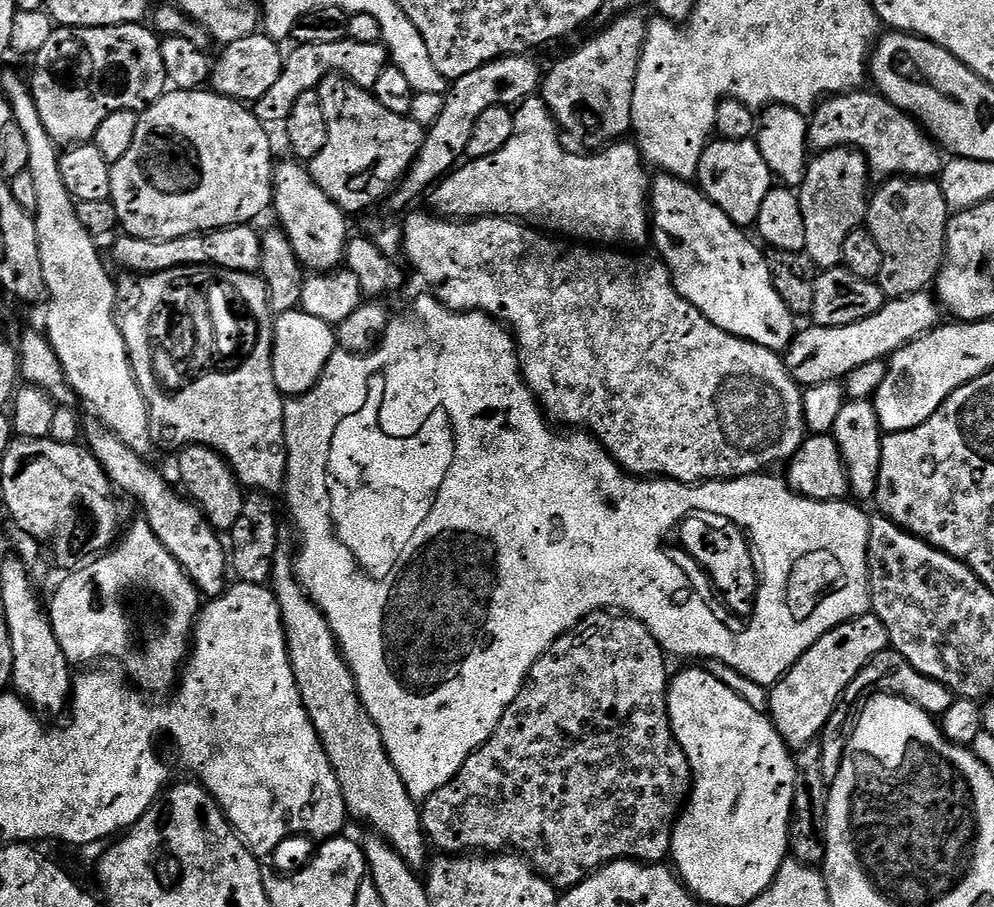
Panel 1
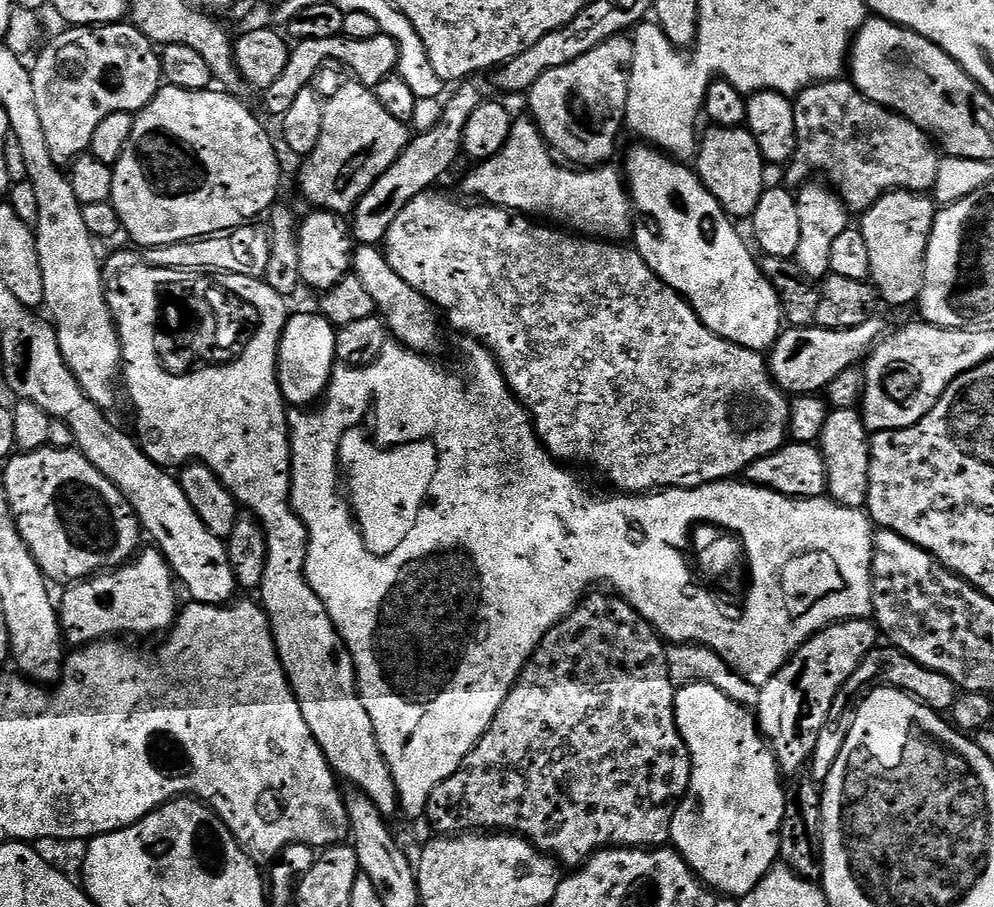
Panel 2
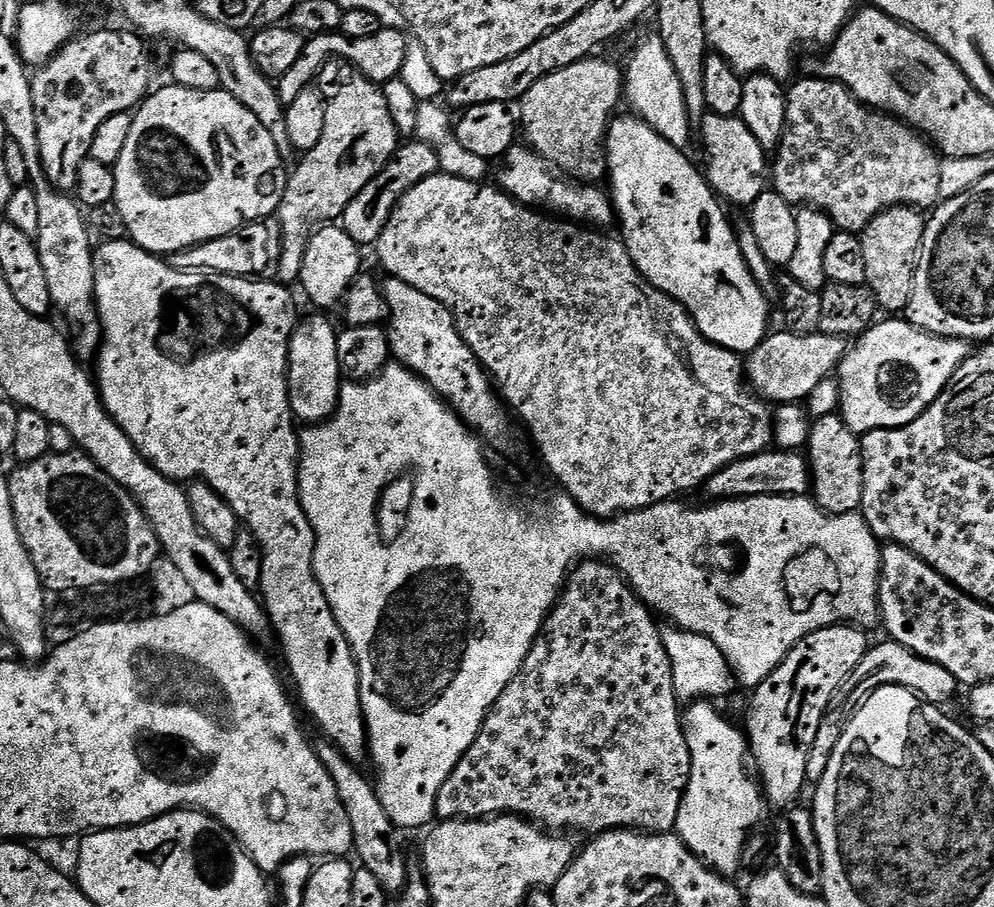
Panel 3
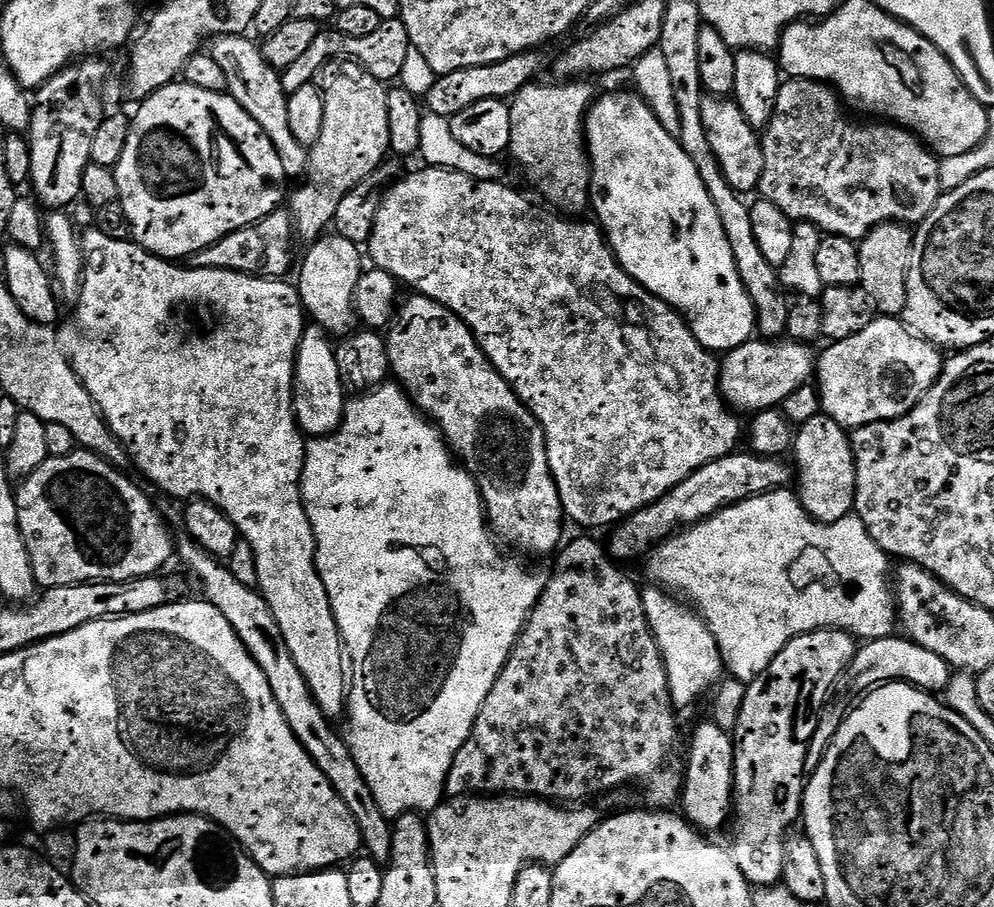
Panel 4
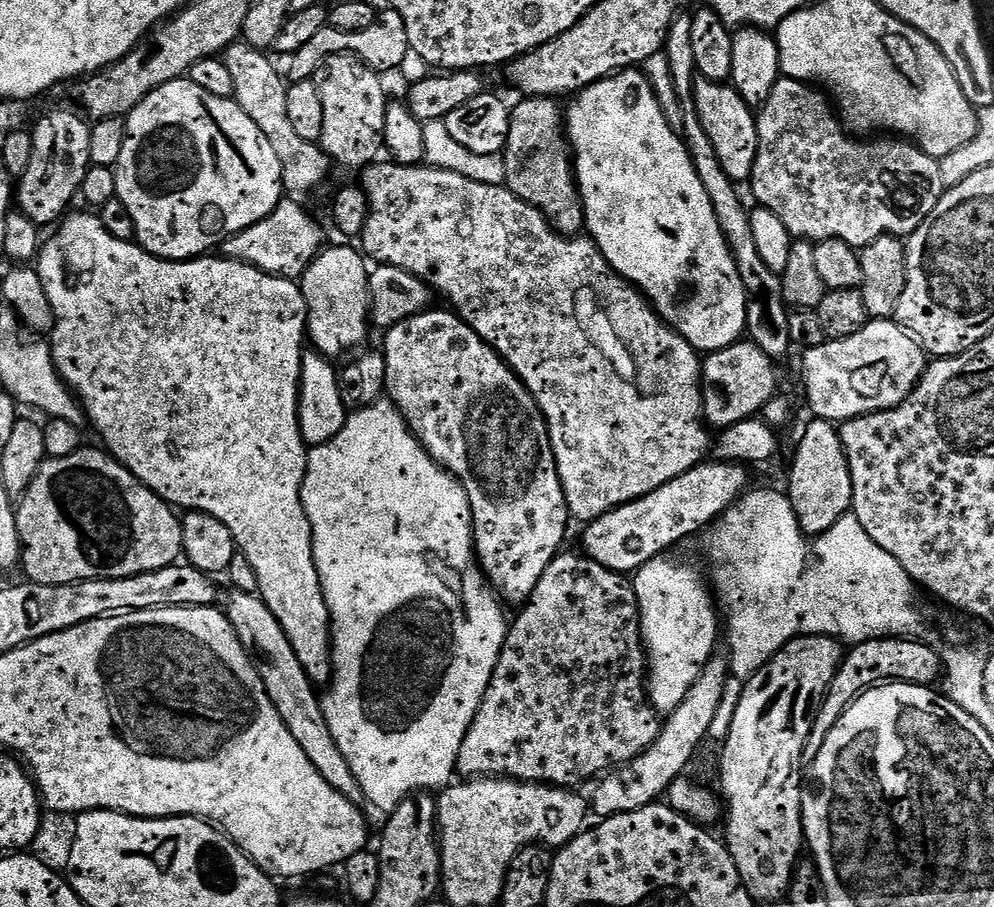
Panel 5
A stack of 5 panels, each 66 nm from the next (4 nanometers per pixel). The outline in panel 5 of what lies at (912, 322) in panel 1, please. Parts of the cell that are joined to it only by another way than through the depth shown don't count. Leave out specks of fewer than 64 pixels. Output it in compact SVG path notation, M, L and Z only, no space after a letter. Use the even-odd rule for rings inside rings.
M737 342L728 348L707 353L702 360L705 421L713 429L723 430L763 413L766 402L770 402L778 392L776 368L777 361L751 342Z

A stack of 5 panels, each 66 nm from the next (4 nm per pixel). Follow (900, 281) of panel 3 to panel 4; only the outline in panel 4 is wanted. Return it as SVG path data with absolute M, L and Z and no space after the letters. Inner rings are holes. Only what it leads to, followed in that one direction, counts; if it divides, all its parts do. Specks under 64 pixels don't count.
M889 222L880 224L865 234L859 241L862 258L860 287L874 298L877 313L884 318L896 318L901 315L908 297L908 271L912 265L912 242L914 232L909 225Z

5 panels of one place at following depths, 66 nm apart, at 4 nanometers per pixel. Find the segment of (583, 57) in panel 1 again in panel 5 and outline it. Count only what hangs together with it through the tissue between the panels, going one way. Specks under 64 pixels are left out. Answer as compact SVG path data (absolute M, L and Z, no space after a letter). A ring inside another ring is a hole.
M530 96L511 109L510 134L504 147L504 184L522 202L534 206L562 236L569 238L585 231L584 203L576 185L574 153L566 135L566 116L555 99Z

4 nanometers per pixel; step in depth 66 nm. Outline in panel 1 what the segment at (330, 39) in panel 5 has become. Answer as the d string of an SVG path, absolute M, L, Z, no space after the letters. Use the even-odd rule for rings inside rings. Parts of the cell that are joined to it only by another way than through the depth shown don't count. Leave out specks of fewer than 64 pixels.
M350 39L319 44L318 46L296 44L293 47L293 52L289 51L284 57L282 75L278 78L278 82L274 82L273 88L267 94L262 94L262 98L255 100L256 117L265 126L283 125L287 121L290 110L294 110L294 102L298 102L298 98L302 98L302 94L317 91L320 83L327 76L333 74L354 82L360 88L370 90L374 86L374 82L378 82L382 70L389 67L390 64L388 52L384 47L383 43L354 42Z

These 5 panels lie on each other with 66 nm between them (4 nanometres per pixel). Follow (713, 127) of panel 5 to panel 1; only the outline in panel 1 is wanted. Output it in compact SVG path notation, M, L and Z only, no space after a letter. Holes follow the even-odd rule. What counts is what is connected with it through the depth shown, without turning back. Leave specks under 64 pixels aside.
M713 139L704 147L698 162L696 180L708 200L714 202L718 210L722 210L722 214L726 214L726 218L730 218L730 222L734 222L741 230L751 229L755 225L758 210L762 210L766 194L774 187L772 171L762 159L755 139L742 142Z

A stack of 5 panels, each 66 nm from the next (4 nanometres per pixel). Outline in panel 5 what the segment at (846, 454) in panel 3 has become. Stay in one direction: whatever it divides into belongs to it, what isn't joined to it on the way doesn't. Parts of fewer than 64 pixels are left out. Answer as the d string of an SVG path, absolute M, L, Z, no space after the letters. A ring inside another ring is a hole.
M812 418L809 421L800 436L796 458L788 472L786 495L804 535L815 538L831 530L842 517L851 513L854 486L839 427L831 420Z

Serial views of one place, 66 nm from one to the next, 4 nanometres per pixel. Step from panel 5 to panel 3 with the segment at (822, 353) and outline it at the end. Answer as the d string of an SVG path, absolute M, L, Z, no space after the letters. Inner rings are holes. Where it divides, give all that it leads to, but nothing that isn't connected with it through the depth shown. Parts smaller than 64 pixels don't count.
M904 318L884 319L873 324L853 343L856 344L853 348L851 345L845 351L838 369L838 412L849 430L857 434L879 428L901 428L914 422L942 394L958 366L970 355L969 341L922 332Z

